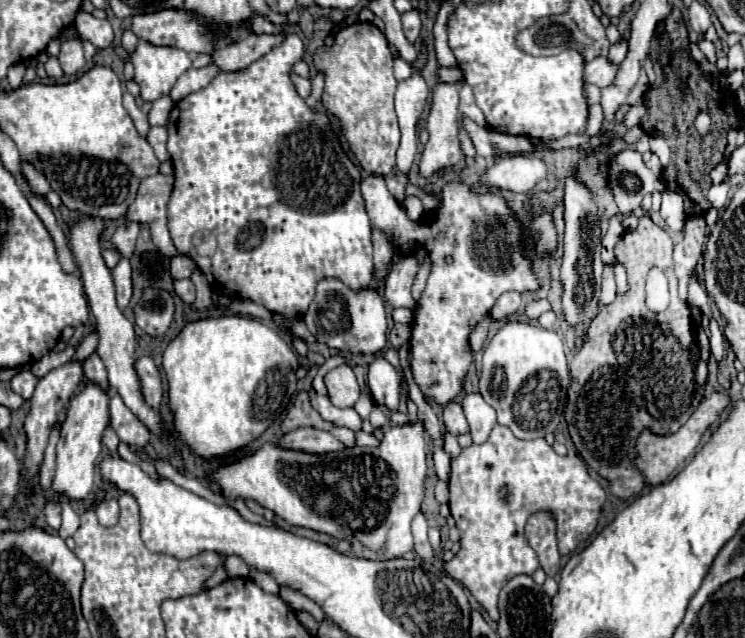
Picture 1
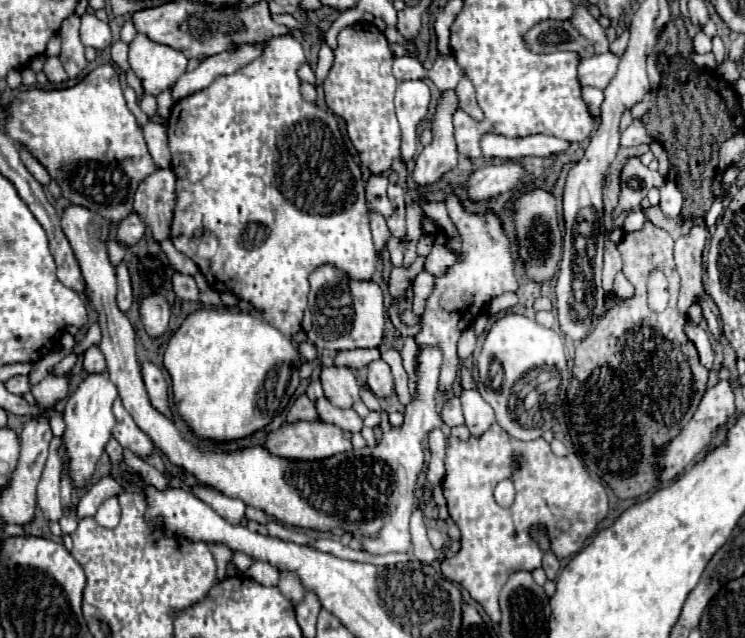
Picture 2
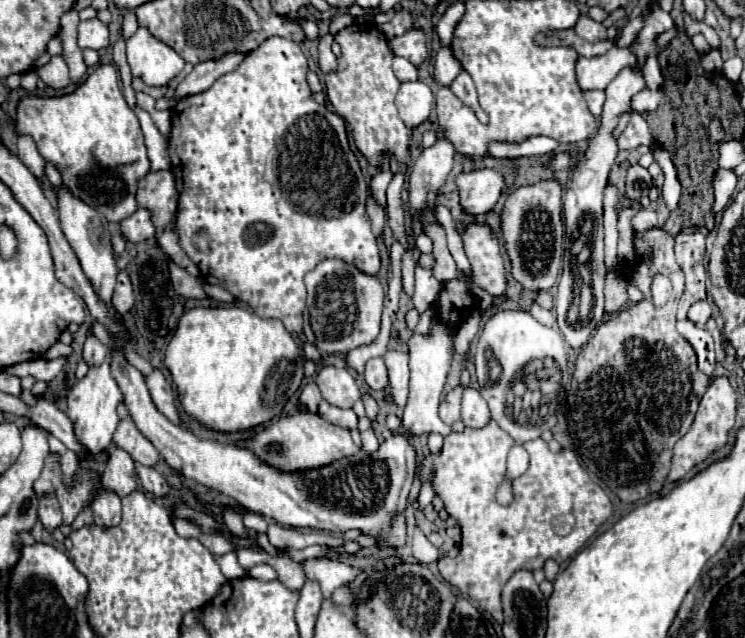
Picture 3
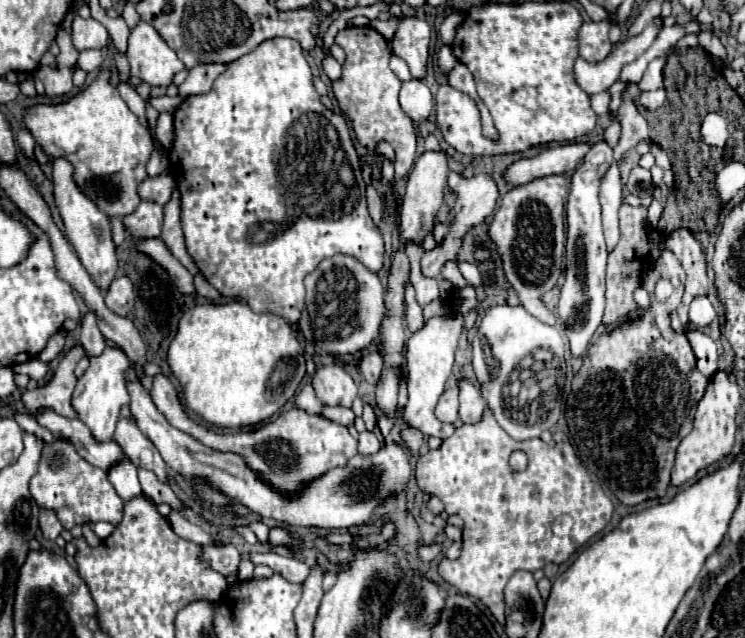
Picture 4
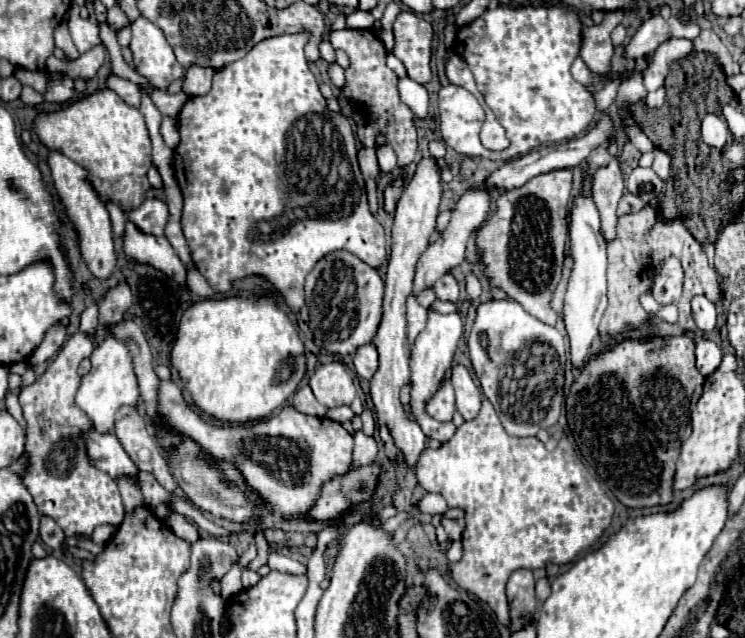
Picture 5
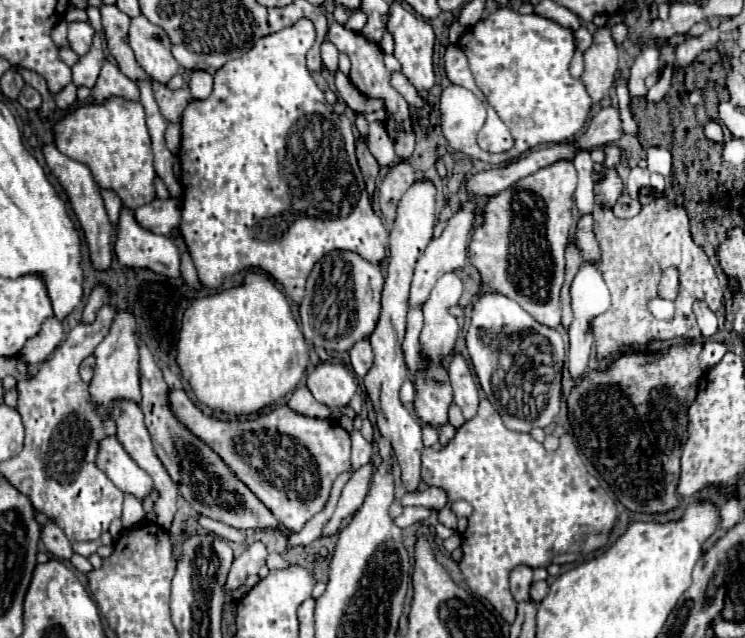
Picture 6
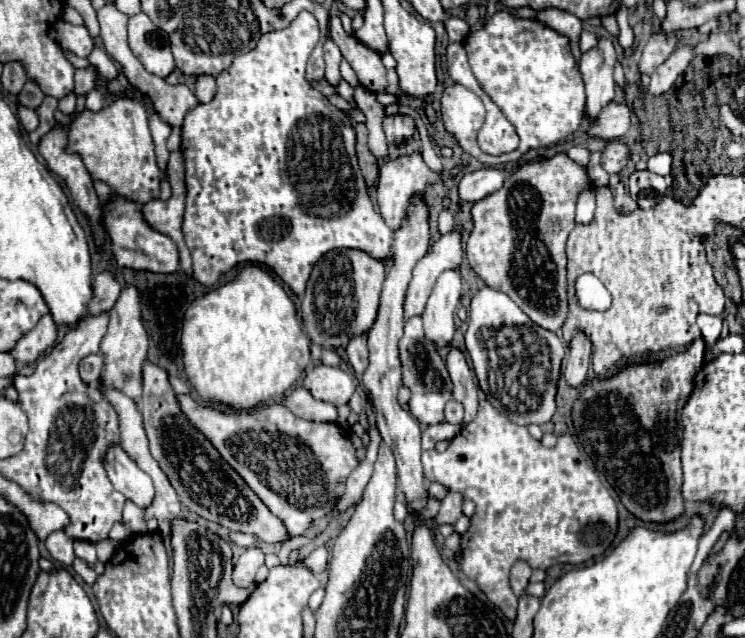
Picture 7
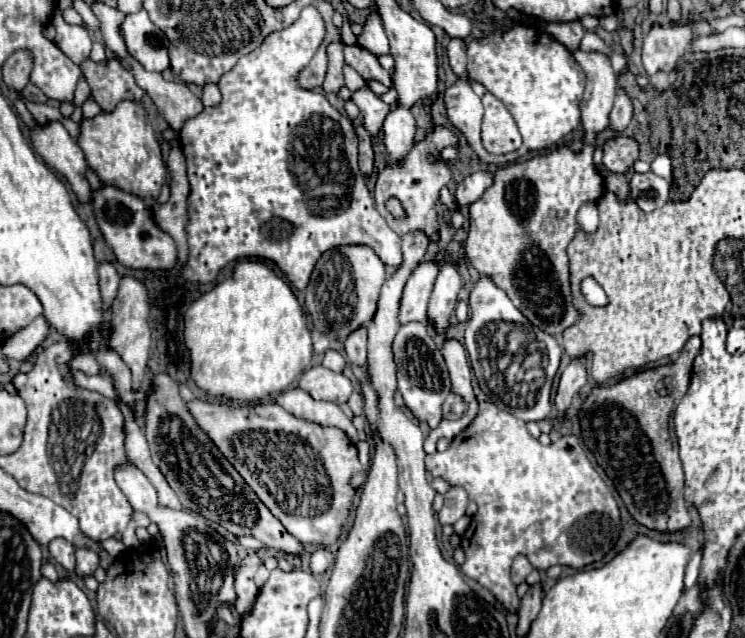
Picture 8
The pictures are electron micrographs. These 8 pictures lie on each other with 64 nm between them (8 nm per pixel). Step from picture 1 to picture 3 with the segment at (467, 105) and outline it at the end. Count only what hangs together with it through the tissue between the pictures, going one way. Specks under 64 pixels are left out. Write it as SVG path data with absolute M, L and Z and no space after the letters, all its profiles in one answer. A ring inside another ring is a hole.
M460 72L460 76L454 80L454 84L450 86L450 90L464 102L464 104L468 104L468 108L472 108L474 110L474 114L478 116L478 120L482 122L482 124L486 124L488 122L488 116L486 116L486 112L480 108L480 104L478 104L478 96L476 96L476 86L474 86L474 82L472 82L472 78L470 78L470 74L468 72Z

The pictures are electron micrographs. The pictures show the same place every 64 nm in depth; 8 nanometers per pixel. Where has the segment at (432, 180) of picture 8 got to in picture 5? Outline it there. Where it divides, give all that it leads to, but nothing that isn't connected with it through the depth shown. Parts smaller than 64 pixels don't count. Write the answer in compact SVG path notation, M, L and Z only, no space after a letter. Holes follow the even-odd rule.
M394 182L392 186L386 188L386 192L384 192L384 208L386 208L386 212L394 212L402 188L404 188L404 182Z

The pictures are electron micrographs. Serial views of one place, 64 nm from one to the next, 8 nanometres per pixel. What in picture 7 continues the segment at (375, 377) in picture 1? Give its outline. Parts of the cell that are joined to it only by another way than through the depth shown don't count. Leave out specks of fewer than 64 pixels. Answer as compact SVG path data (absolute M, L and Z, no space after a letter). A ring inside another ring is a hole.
M366 334L362 336L356 336L350 340L350 344L346 346L346 352L348 352L348 360L354 368L356 374L362 374L368 366L368 344L366 344Z

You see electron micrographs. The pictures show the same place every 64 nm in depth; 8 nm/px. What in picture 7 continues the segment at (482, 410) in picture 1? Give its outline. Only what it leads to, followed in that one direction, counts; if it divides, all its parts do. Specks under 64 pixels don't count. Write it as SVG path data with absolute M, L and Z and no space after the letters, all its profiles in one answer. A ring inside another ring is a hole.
M450 350L448 360L446 360L450 380L454 384L452 396L464 406L464 424L474 420L478 412L478 396L476 396L476 386L474 386L474 372L466 364L466 358L460 350Z

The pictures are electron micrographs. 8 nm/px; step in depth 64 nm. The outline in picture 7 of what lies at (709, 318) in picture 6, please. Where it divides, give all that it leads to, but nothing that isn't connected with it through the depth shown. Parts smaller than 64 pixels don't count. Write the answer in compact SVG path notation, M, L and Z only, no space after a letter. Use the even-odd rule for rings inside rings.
M700 314L698 316L698 326L702 330L702 338L706 342L706 346L712 346L722 330L722 320L718 316L710 316L710 314Z

